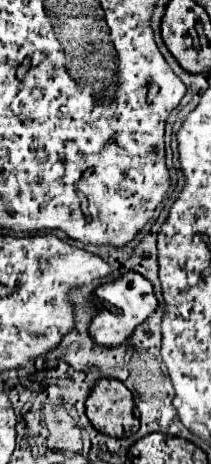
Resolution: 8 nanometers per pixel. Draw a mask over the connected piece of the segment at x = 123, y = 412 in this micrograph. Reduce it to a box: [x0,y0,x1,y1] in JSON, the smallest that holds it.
[86,378,140,438]

